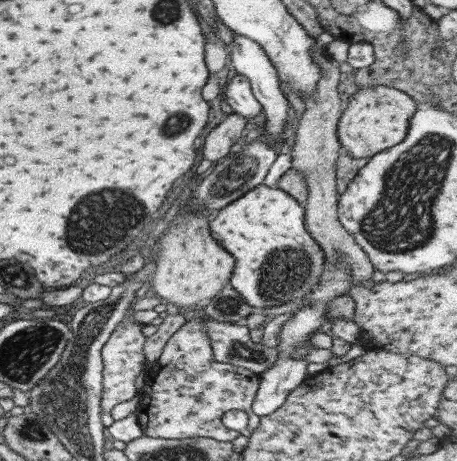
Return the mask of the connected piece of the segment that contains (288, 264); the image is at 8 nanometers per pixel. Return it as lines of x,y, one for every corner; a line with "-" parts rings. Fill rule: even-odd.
263,183
254,186
239,200
220,208
208,225
213,240
235,258
229,286
241,295
247,306
263,310
301,300
319,282
324,254
304,227
304,208
279,187
271,188
-
269,260
271,272
267,268

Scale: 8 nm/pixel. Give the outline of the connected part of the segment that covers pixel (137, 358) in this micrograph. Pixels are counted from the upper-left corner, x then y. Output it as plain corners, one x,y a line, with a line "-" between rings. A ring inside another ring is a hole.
122,320
115,325
114,331
107,337
100,348
102,360
102,393
100,396
101,412
110,412
119,402
129,400
138,391
133,385
137,376
145,368
143,358
143,342
145,336
141,333
142,324
137,321

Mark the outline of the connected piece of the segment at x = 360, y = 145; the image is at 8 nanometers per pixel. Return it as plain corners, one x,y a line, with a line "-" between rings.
385,86
361,87
347,101
336,126
340,146
353,158
368,158
399,144
406,135
417,103
404,92

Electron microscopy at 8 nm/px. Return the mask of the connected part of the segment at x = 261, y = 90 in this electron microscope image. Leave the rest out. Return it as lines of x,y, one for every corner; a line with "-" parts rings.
235,33
234,41
230,44
230,51
228,54
230,67
239,74
245,75
248,78
252,95
258,100
263,114
265,114
263,131
267,132
267,136
271,136
273,140
271,144
277,142
277,134
283,130
283,120
287,116
287,108
289,104
285,99
282,91
278,87
278,78
269,59
264,55
263,49
257,45
253,40
245,38

